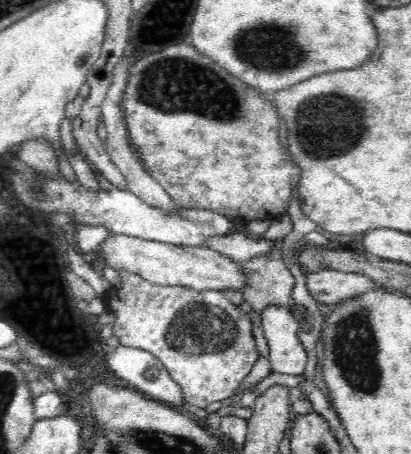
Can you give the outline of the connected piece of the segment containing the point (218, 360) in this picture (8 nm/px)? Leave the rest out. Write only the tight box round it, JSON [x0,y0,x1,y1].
[103,270,260,410]

